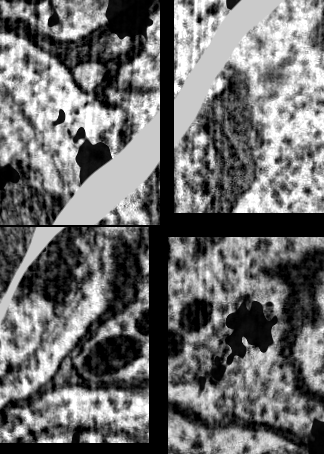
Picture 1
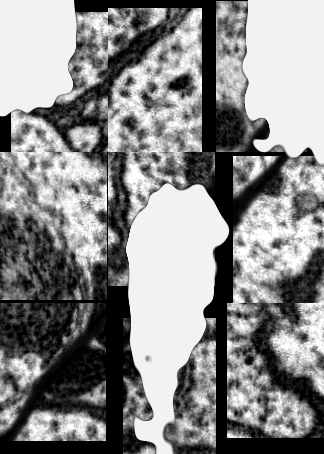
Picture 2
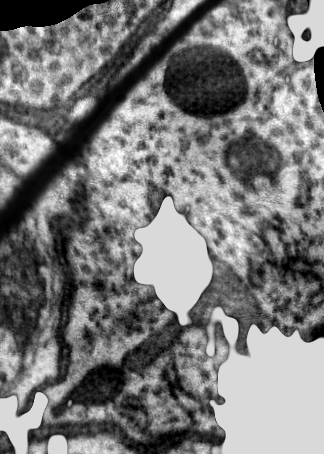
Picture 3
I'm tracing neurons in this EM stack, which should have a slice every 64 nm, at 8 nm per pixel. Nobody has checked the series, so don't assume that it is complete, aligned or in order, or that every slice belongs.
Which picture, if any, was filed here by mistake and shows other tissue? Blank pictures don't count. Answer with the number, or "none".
none

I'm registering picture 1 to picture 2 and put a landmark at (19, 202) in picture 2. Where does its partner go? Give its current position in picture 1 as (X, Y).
(22, 146)

